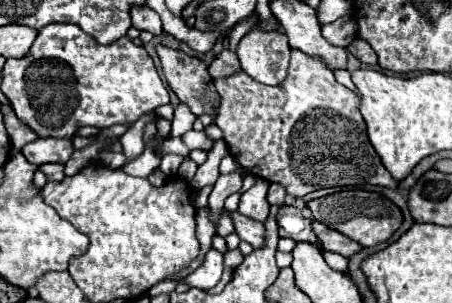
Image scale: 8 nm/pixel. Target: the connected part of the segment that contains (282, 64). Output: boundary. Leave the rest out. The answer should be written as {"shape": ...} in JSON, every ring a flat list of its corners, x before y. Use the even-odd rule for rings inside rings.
{"shape":[[250,30,240,40,236,54,242,70,250,78,268,86,284,82,290,60,290,46,286,34]]}

